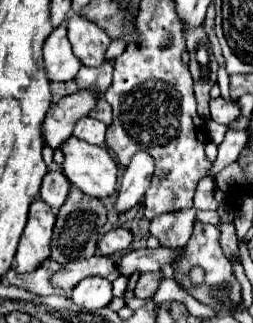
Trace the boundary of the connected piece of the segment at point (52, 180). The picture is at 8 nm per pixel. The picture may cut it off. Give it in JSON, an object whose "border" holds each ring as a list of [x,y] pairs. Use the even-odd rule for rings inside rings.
{"border":[[[59,170],[47,172],[41,186],[41,198],[53,208],[53,212],[57,212],[65,204],[69,190],[71,190],[71,182],[63,172]]]}

